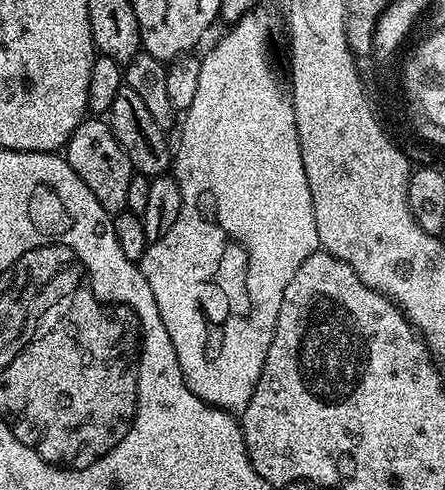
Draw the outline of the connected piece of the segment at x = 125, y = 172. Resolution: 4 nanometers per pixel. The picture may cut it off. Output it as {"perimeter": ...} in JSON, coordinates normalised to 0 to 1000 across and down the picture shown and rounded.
{"perimeter":[[[200,237],[184,245],[160,269],[155,292],[142,300],[142,320],[169,359],[178,359],[178,367],[204,384],[213,408],[222,408],[222,416],[231,416],[247,439],[270,437],[281,427],[285,382],[294,376],[303,349],[234,239]]]}

